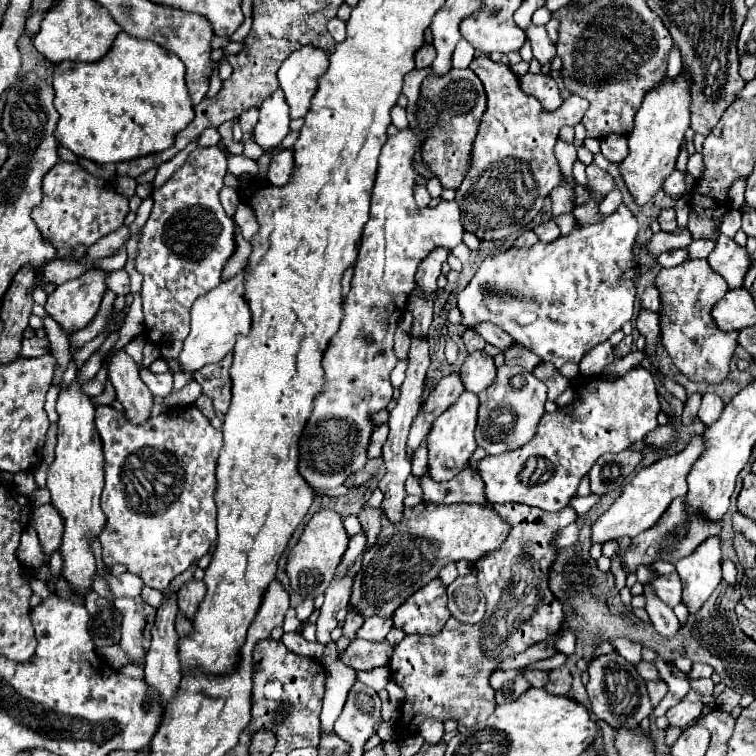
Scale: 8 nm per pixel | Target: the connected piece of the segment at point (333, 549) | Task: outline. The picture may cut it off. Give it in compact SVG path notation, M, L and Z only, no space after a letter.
M324 509L312 515L312 519L306 523L300 539L288 553L286 573L290 577L290 587L294 593L298 593L302 599L316 599L322 595L328 587L328 583L334 577L334 571L348 547L348 533L342 525L342 517L336 511Z

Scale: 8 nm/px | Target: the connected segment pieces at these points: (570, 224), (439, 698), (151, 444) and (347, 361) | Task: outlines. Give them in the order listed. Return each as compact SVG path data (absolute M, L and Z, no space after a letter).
M572 213L556 217L556 223L558 223L558 227L560 227L562 235L568 235L568 233L572 233L572 229L576 227L576 219L574 219L574 215L572 215Z
M466 467L460 475L444 483L434 483L426 471L420 485L424 491L422 499L426 503L448 505L462 501L490 505L510 525L510 533L500 549L480 557L474 563L478 587L488 601L486 615L480 623L462 625L450 617L440 633L406 635L402 643L394 647L394 655L390 659L392 681L406 693L396 723L400 741L418 735L418 727L424 719L436 719L442 723L452 719L468 729L488 719L496 709L490 675L498 669L498 665L506 657L518 655L548 639L562 627L564 611L560 599L552 595L552 589L548 589L548 571L552 571L552 563L556 563L558 555L554 545L556 533L574 523L578 517L572 507L564 507L564 511L552 515L550 511L540 511L522 503L488 503L488 499L484 499L484 483L480 483L480 477L472 467Z
M192 405L166 411L150 417L148 423L134 425L114 407L96 409L96 427L104 445L106 485L102 491L102 511L106 515L104 531L100 533L102 557L106 567L122 563L130 573L142 577L148 587L164 591L170 581L186 571L192 561L208 553L216 541L216 461L222 443L222 433L210 425L210 419Z
M424 101L416 109L416 123L418 129L406 127L396 135L388 137L382 153L380 153L380 167L376 185L372 191L372 205L370 205L370 219L364 225L362 243L358 251L358 259L354 265L354 279L352 289L344 299L344 317L340 323L338 333L330 339L328 349L324 351L322 367L326 373L324 389L314 397L314 409L310 419L304 425L300 437L300 461L298 473L312 489L334 489L342 485L352 473L360 471L368 461L368 445L370 435L374 433L376 425L372 425L372 411L382 411L392 399L392 383L390 373L396 367L398 359L392 351L394 347L394 333L398 327L398 319L402 317L402 305L406 305L408 295L416 287L416 269L418 263L436 247L454 249L462 243L464 227L460 223L460 209L454 201L440 201L438 207L420 209L414 201L414 187L420 173L414 169L414 155L422 149L426 139L430 139L434 125L438 123L438 113L432 103Z

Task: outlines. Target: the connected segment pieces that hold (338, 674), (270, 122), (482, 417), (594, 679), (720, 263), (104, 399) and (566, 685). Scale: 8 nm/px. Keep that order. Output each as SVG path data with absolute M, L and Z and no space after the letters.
M338 658L334 665L330 665L326 669L326 672L324 707L322 707L322 715L320 715L320 723L322 723L320 727L330 731L344 707L350 687L356 681L356 671L346 667Z
M276 89L260 105L260 119L254 129L254 139L262 149L278 145L290 131L288 105L284 103L284 91Z
M498 367L498 377L480 397L480 413L476 427L476 443L486 449L488 455L500 455L526 445L534 435L540 417L544 415L546 385L532 373L520 371L520 367Z
M610 653L610 655L596 657L588 665L588 675L590 675L590 681L586 685L586 691L590 697L592 713L598 719L604 719L606 723L610 723L614 729L620 729L620 727L634 729L644 717L652 713L646 681L640 677L636 667L628 663L622 655Z
M719 233L716 249L708 255L708 263L718 275L726 279L730 289L742 287L744 275L752 265L746 247L740 247L734 239L728 239L721 233Z
M107 378L106 384L105 384L105 391L101 395L93 397L94 403L96 403L97 406L110 405L110 403L116 400L114 387L108 386L109 384L110 384L110 381Z
M558 667L550 671L550 681L546 683L546 691L552 691L554 695L570 695L572 689L572 675L568 667Z

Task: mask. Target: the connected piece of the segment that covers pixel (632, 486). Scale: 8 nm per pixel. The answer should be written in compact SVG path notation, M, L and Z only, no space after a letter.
M694 435L690 443L676 455L662 457L660 461L652 463L650 467L638 471L632 481L624 487L622 495L614 501L614 505L592 525L592 541L594 543L606 543L610 539L620 539L624 535L636 537L640 531L646 531L660 519L660 515L668 509L670 501L676 497L684 497L688 493L688 471L692 469L692 463L700 457L700 451L704 451L704 437Z

